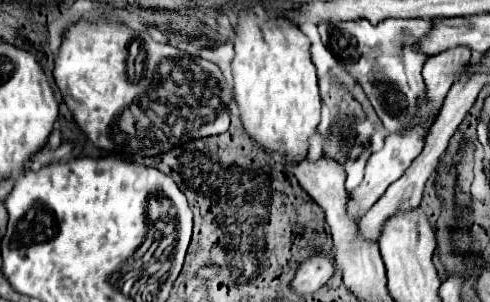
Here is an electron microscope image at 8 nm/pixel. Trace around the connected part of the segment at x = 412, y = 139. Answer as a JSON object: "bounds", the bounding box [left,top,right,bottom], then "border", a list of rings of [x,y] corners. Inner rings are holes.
{"bounds":[347,126,425,220],"border":[[[421,126],[409,128],[409,130],[403,132],[403,134],[389,134],[389,136],[385,138],[383,150],[371,154],[371,158],[369,158],[367,164],[365,164],[363,182],[361,182],[357,188],[353,188],[353,190],[349,192],[347,216],[349,216],[351,220],[361,218],[361,216],[367,212],[367,208],[371,208],[371,204],[375,204],[375,200],[379,200],[379,196],[383,196],[383,192],[387,190],[387,186],[389,186],[391,182],[395,182],[397,178],[401,178],[401,174],[409,168],[409,164],[411,164],[411,162],[419,156],[419,152],[423,150],[423,136],[425,136],[425,132],[423,132]]]}

